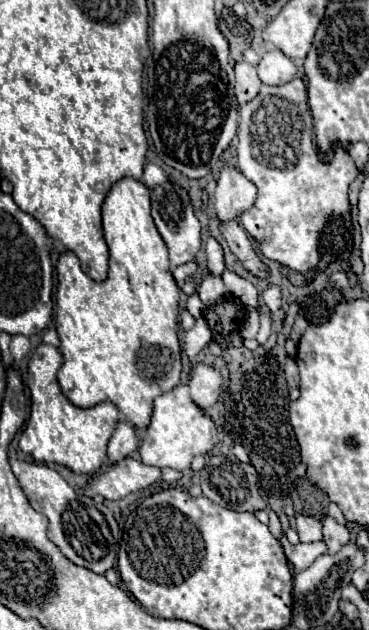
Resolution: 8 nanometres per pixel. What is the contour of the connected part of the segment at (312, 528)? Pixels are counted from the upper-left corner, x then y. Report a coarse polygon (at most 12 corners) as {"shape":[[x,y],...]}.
{"shape":[[298,514],[296,532],[300,542],[322,540],[322,522]]}

